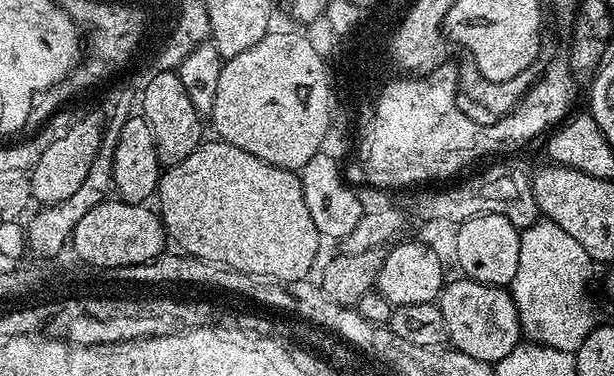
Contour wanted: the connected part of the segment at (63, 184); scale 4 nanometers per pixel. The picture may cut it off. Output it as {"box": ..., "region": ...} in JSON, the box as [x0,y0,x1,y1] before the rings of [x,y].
{"box":[29,112,104,206],"region":[[[90,112],[73,121],[70,129],[63,136],[58,136],[44,154],[29,169],[30,194],[37,203],[42,206],[59,204],[64,202],[72,193],[80,187],[80,182],[88,178],[88,170],[92,170],[92,158],[100,150],[100,142],[104,131],[104,116],[98,112]]]}

